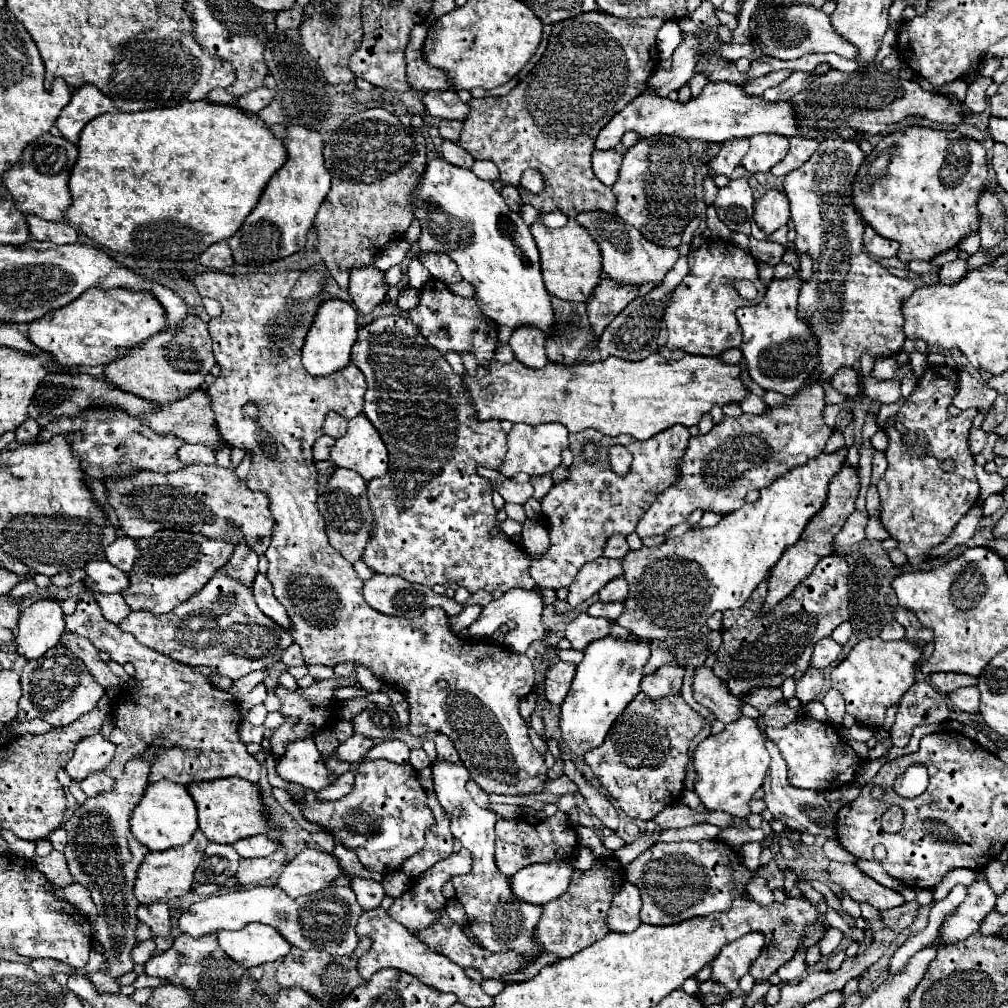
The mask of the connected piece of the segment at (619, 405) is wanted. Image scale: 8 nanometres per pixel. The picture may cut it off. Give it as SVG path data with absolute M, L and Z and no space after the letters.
M659 352L639 360L629 362L621 358L609 356L607 360L597 362L581 362L581 364L557 364L547 362L545 368L529 368L517 360L513 362L489 362L487 366L477 366L477 374L463 374L463 384L471 394L475 418L485 422L491 418L509 420L509 422L525 422L525 424L543 424L543 422L561 422L569 428L569 432L581 432L585 428L595 428L607 436L631 434L637 440L647 440L653 434L673 426L695 426L705 412L711 410L713 404L741 402L745 398L747 388L739 380L739 366L727 366L719 358L711 356L691 356L685 354L683 360L667 360Z

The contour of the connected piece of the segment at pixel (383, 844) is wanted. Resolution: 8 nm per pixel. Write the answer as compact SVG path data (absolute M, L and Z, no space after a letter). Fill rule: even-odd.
M373 760L373 762L363 762L361 768L357 770L355 786L353 790L343 796L341 800L335 802L307 802L307 808L303 810L307 820L313 820L317 824L329 826L335 836L349 848L353 848L361 860L361 864L369 870L375 872L391 872L399 870L405 858L411 854L419 852L425 844L425 832L433 826L433 814L431 808L427 806L427 794L417 782L415 768L411 764L391 764L389 760Z

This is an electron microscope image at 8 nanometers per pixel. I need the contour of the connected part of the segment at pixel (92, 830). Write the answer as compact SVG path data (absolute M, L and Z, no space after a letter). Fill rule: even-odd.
M153 738L153 742L145 748L143 754L133 756L125 764L125 774L115 780L111 790L101 792L95 798L87 798L83 804L79 804L63 828L67 830L69 842L65 846L65 858L71 870L71 876L75 882L85 886L93 902L97 906L99 918L95 920L93 938L105 946L105 958L107 958L107 970L109 974L93 974L93 984L105 992L119 992L119 984L115 982L117 976L133 970L133 960L129 952L135 946L135 926L137 926L137 898L133 894L137 870L149 850L141 846L129 832L129 814L133 806L139 802L143 790L149 784L149 768L153 766L159 750L167 746L165 738Z

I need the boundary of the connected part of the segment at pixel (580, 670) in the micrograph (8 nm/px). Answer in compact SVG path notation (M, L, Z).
M605 636L585 648L585 658L577 666L571 690L561 704L559 730L567 750L573 756L583 756L593 748L599 748L625 706L639 694L639 682L643 678L643 666L649 660L647 640L619 640Z

